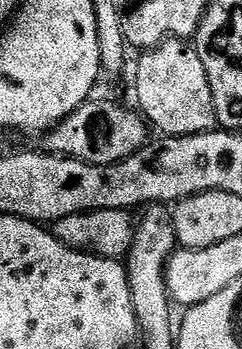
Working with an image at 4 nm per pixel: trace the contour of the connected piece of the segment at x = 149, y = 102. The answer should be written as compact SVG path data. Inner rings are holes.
M166 40L163 44L159 44L156 48L149 48L143 53L144 56L136 64L136 100L140 105L138 105L138 111L141 116L144 117L145 121L153 129L156 128L160 131L159 135L161 137L167 138L170 136L193 136L194 134L202 134L203 132L213 131L217 127L216 122L216 111L214 110L214 98L210 94L210 82L206 78L206 66L202 66L202 58L198 58L195 47L191 43L182 40Z

